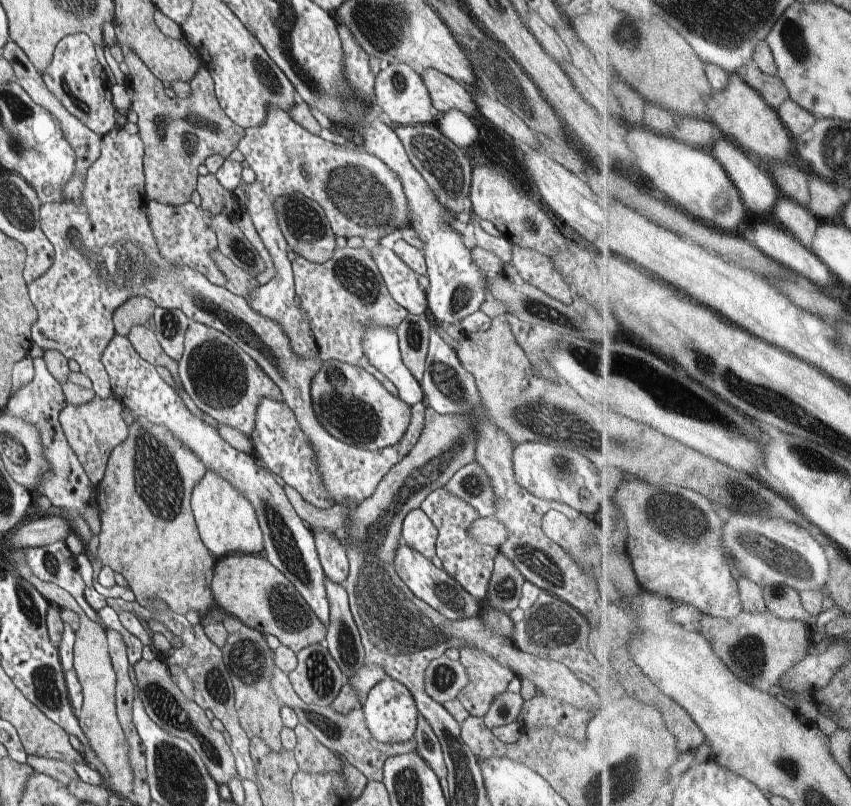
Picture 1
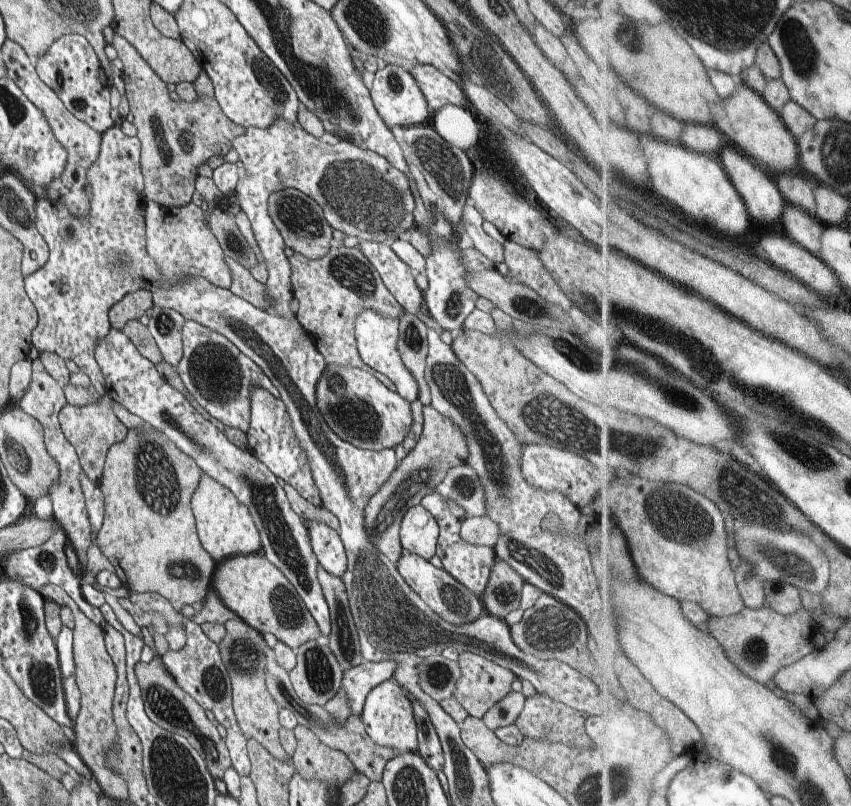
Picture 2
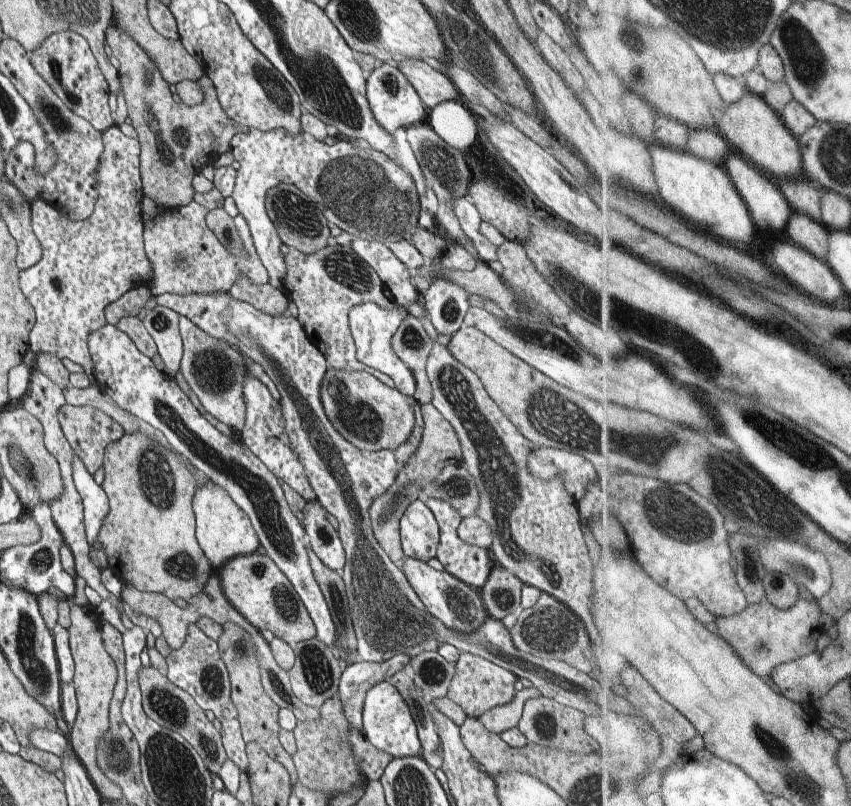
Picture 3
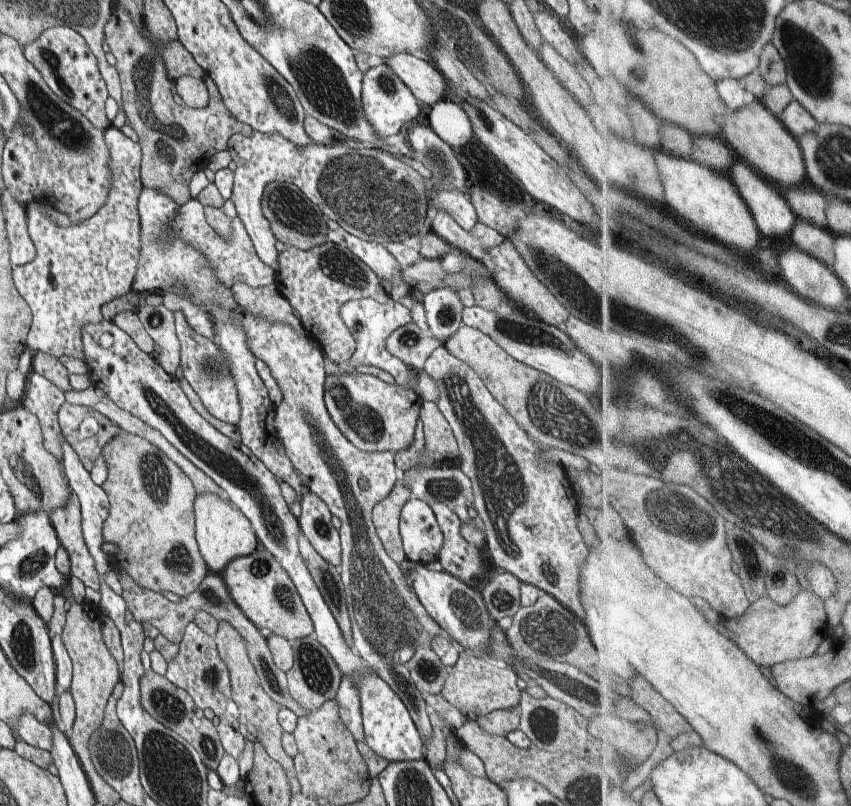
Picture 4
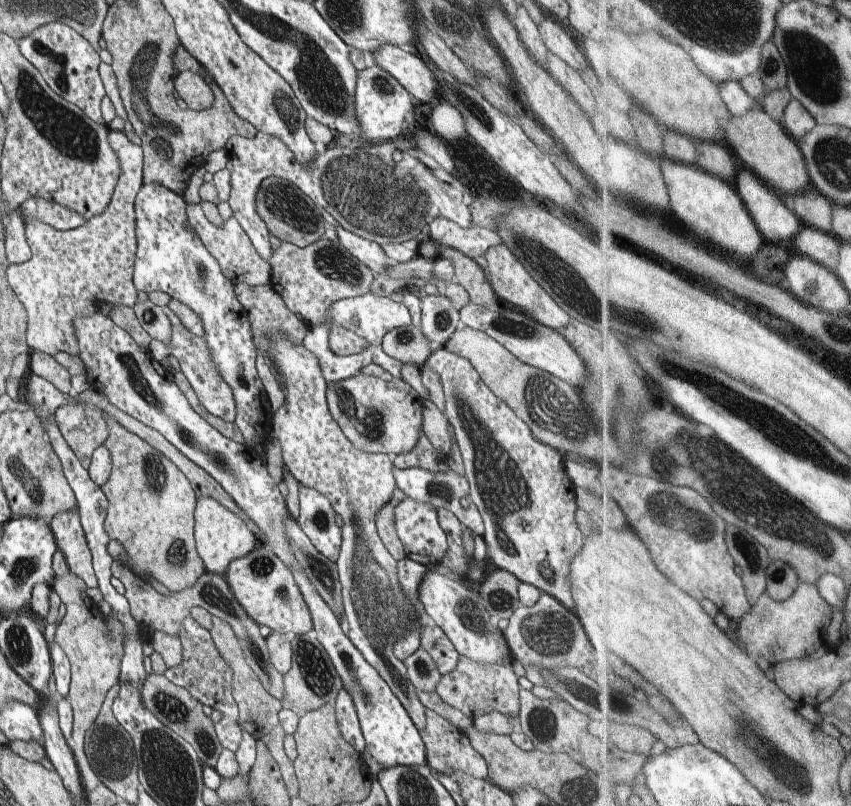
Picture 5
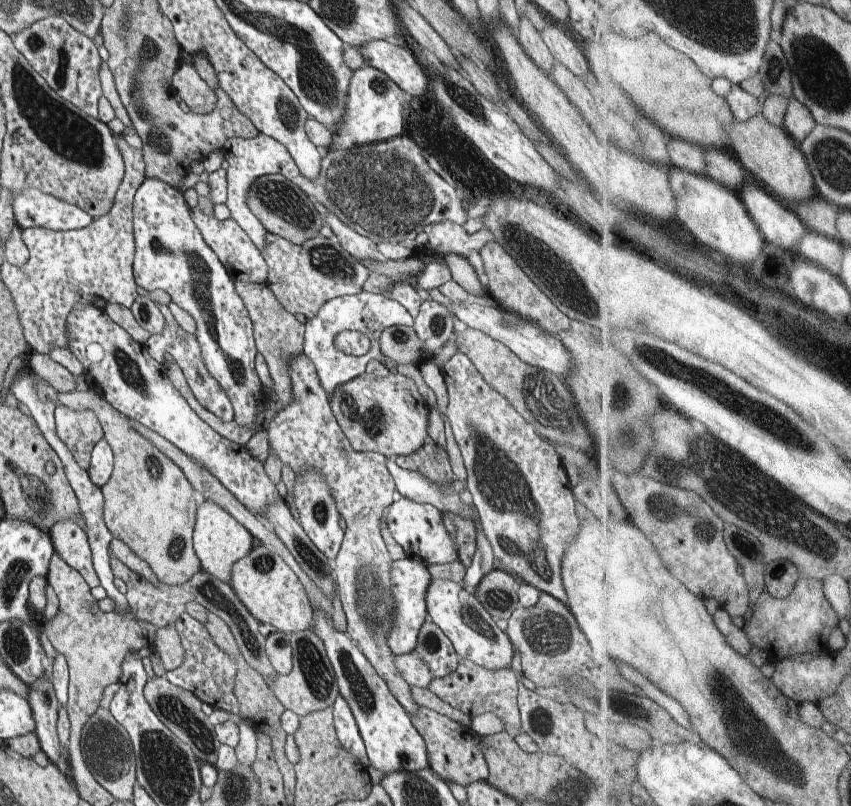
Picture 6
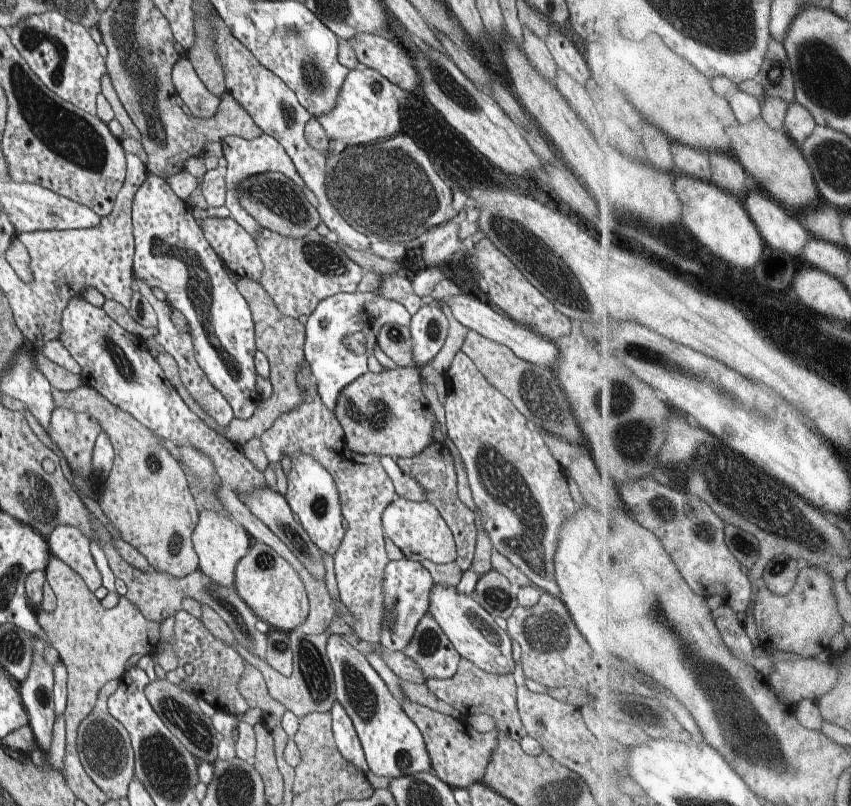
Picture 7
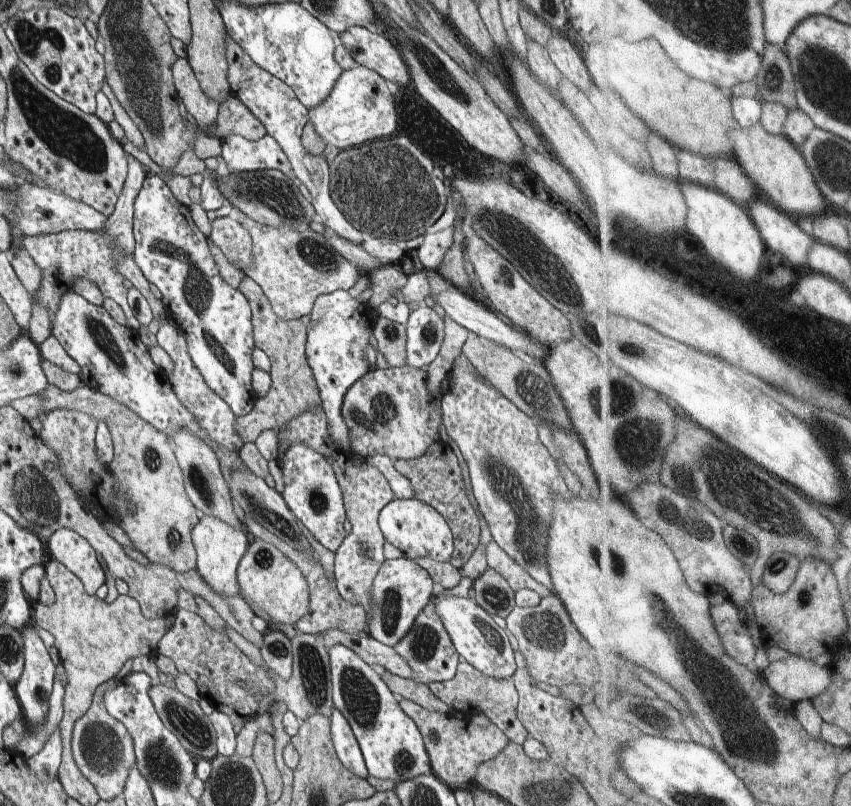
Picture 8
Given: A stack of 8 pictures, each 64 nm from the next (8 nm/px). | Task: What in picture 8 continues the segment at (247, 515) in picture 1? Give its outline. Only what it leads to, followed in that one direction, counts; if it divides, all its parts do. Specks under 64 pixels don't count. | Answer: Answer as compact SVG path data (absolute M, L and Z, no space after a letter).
M200 515L198 524L192 529L191 539L197 554L195 569L206 580L206 584L216 594L222 594L222 596L234 596L241 593L238 586L237 568L242 556L248 550L246 529L230 526L214 516Z

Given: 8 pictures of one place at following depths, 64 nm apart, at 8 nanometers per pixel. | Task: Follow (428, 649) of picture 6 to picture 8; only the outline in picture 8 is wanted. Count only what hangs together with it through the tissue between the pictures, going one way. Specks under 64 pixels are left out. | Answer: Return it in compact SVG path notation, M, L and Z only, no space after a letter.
M464 576L461 577L458 586L455 586L453 589L435 589L430 602L426 604L426 608L424 608L418 615L418 618L414 620L414 626L410 628L410 632L406 634L406 638L394 646L393 649L410 664L412 668L412 679L417 683L428 685L434 681L447 681L456 674L460 656L458 651L454 648L448 633L444 630L442 620L440 620L440 616L436 614L432 600L434 600L434 595L438 593L444 594L444 596L466 597L467 592L474 586L474 581L472 578L466 578L466 576Z

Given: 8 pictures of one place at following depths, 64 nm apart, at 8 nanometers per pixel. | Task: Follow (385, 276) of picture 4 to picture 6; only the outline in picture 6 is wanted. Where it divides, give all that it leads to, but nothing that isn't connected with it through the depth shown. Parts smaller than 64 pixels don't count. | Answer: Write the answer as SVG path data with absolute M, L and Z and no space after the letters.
M328 211L328 216L324 216L324 218L339 243L359 261L366 259L378 262L380 258L383 258L372 239L348 228L346 224L340 222L338 216L334 216L330 211Z

